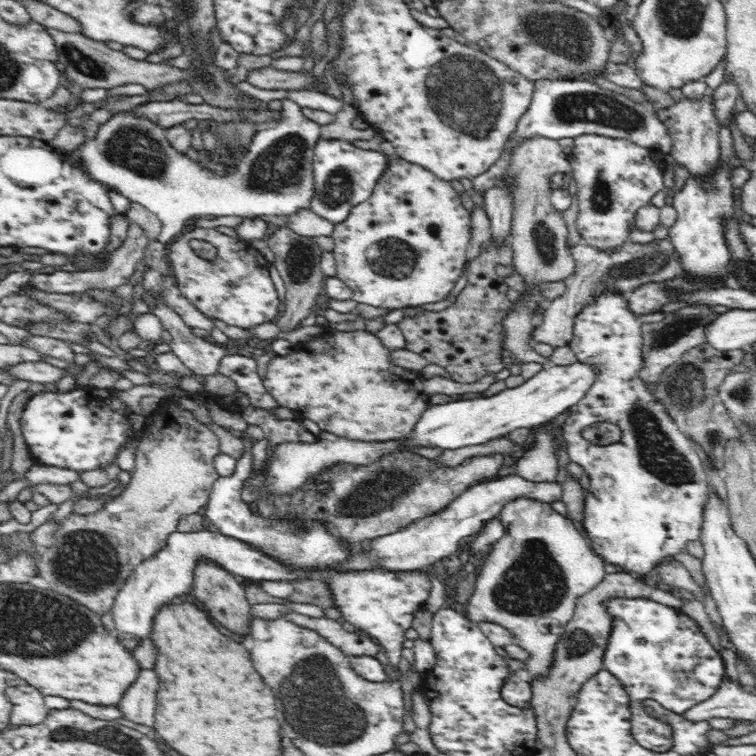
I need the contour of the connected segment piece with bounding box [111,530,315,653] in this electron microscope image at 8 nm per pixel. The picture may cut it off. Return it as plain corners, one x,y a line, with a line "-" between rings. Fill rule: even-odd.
205,530
190,533
174,532
168,536
166,546
160,552
133,568
124,586
116,594
111,611
119,644
132,653
138,642
149,636
152,618
156,616
159,608
174,596
187,593
188,588
193,586
193,572
198,561
214,561
232,575
248,580
280,580
290,583
300,578
313,578
312,574
315,574
286,566
266,553
257,551
250,544
224,536
222,533
215,534

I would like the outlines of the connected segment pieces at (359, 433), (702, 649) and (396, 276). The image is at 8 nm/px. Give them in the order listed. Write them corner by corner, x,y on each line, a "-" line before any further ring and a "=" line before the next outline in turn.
332,329
321,338
295,347
291,355
274,356
266,366
263,384
280,407
302,412
305,419
318,424
324,432
366,442
404,440
410,438
420,416
430,407
429,396
424,393
423,375
392,364
389,359
391,352
382,346
381,338
374,333
=
610,598
604,600
604,605
608,613
612,615
612,630
610,630
608,644
603,654
603,669
621,680
628,693
631,731
637,743
657,753
668,752
673,745
672,728
661,719
646,713
641,703
642,700
652,698
664,708
676,714
682,714
716,694
724,678
724,660
719,650
714,649
708,638
702,633
696,620
683,613
681,609
642,598
=
393,154
389,158
388,166
381,174
376,188
372,191
370,198
353,206
350,214
341,223
338,223
331,234
334,240
334,247
331,253
334,255
336,263
336,277
342,282
345,282
353,292
352,298
360,304
368,304
374,307
382,307
390,310
396,310
396,308
415,307
422,306
423,304
432,303
437,306
442,302
450,293
458,278
462,274
464,264
468,261
466,257
466,249
469,246
469,240
471,239
471,213
464,207
460,194
452,188
451,182
441,180
438,176
435,176
433,172
430,172
427,168
418,164
412,164
400,158
396,154

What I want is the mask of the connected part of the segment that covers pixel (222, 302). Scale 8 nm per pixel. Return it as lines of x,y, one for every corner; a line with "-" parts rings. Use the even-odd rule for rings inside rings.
190,226
168,246
168,258
174,276
171,283
192,303
194,308
210,319
221,320
230,326
252,328
272,322
282,309
279,292
270,279
270,263
238,238
222,234
215,228
-
193,240
205,240
215,248
214,260
198,256
189,245

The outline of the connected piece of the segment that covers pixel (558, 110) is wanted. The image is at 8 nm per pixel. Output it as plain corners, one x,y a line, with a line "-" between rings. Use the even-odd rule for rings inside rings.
548,80
534,82
534,92
529,109
521,116
516,130
510,136
501,157
480,176
473,179
474,192
486,192
496,187
509,165
511,150
524,139
546,137
554,140
573,138
583,134
622,138
632,141
639,147
648,148
660,154
672,150
672,139
668,129
654,113
650,102
637,103
632,99
584,80

